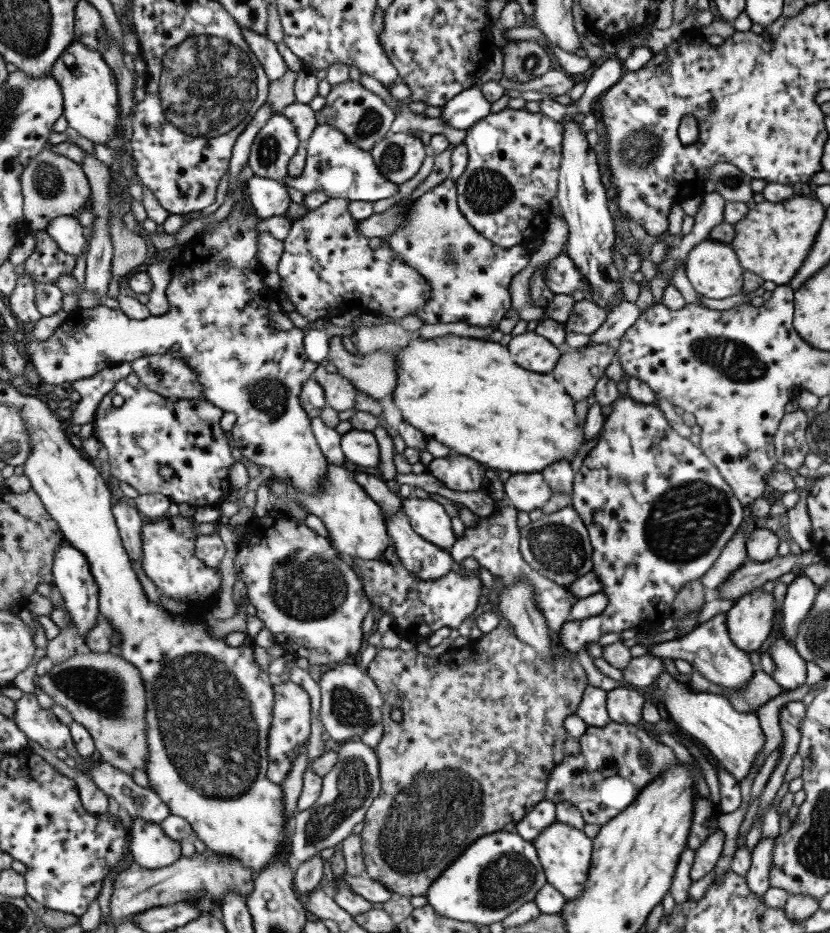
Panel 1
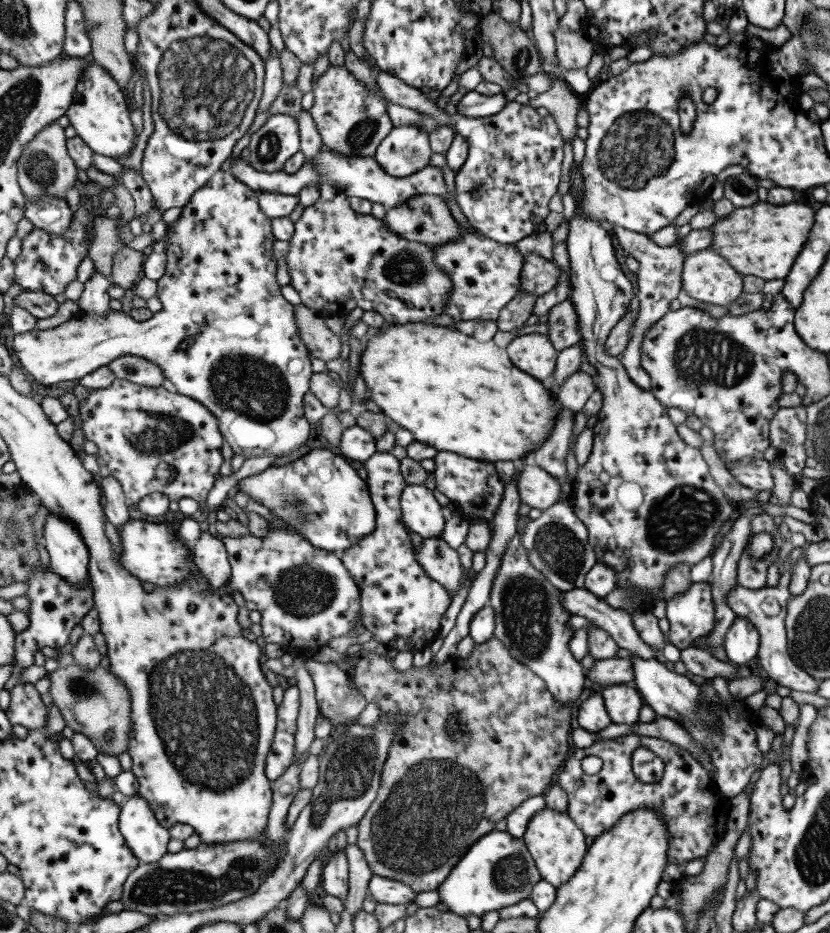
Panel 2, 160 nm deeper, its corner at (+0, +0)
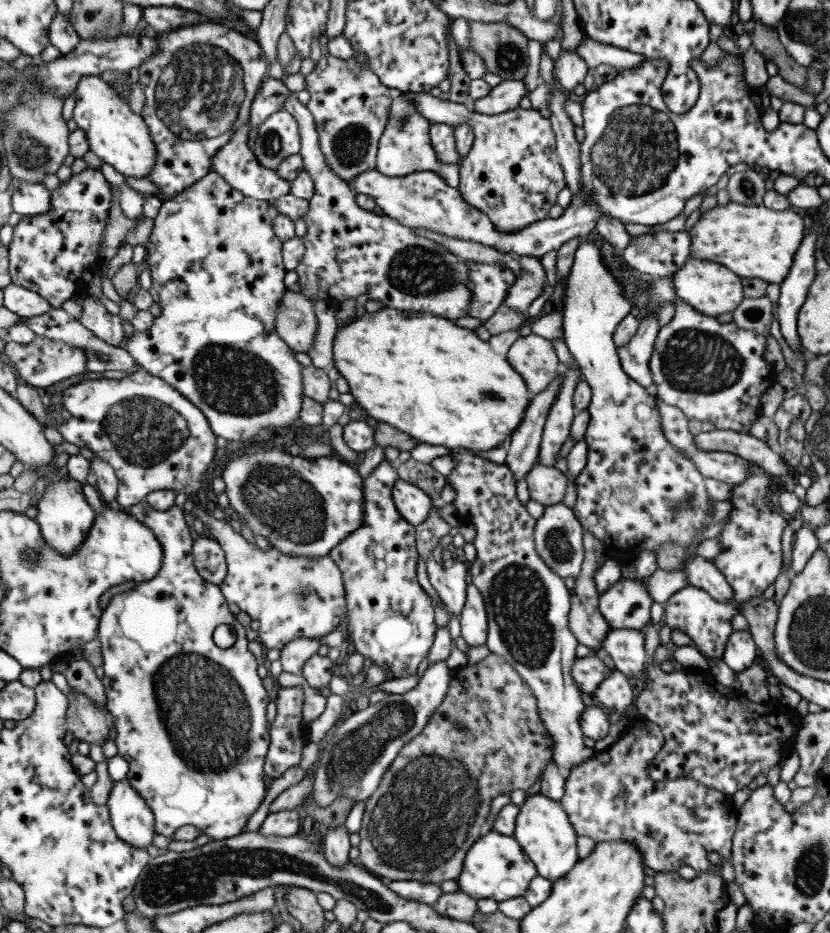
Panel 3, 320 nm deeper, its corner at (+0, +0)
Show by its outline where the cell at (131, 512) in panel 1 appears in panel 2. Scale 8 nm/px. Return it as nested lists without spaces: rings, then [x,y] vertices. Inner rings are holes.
[[[112,475],[104,479],[100,479],[102,488],[103,503],[107,518],[117,530],[131,520],[131,512],[129,512],[128,500],[126,498],[121,482]]]

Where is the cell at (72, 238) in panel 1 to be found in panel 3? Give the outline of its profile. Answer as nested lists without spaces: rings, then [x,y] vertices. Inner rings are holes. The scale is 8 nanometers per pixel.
[[[14,176],[13,203],[20,216],[45,216],[52,209],[51,191],[43,183],[24,181]]]

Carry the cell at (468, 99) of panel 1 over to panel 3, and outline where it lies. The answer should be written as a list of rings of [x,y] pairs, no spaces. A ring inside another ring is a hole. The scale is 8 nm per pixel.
[[[505,80],[491,87],[479,100],[468,101],[468,105],[476,113],[494,115],[517,108],[519,100],[526,95],[522,80]]]

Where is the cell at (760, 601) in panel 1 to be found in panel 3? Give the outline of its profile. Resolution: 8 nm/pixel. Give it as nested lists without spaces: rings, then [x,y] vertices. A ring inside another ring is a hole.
[[[735,630],[726,638],[722,661],[732,670],[741,672],[759,659],[759,650],[748,630]]]

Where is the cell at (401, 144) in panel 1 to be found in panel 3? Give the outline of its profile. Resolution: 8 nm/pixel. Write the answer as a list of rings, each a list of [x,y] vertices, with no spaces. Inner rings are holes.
[[[392,94],[382,133],[378,138],[374,169],[388,177],[402,177],[415,171],[436,172],[451,188],[458,188],[458,165],[445,164],[436,158],[430,145],[428,130],[430,122],[423,118],[415,105],[405,96]]]

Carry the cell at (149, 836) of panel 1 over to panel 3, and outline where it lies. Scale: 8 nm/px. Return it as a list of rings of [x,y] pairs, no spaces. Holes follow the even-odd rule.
[[[127,778],[114,782],[107,805],[119,838],[142,849],[152,844],[154,813]]]

